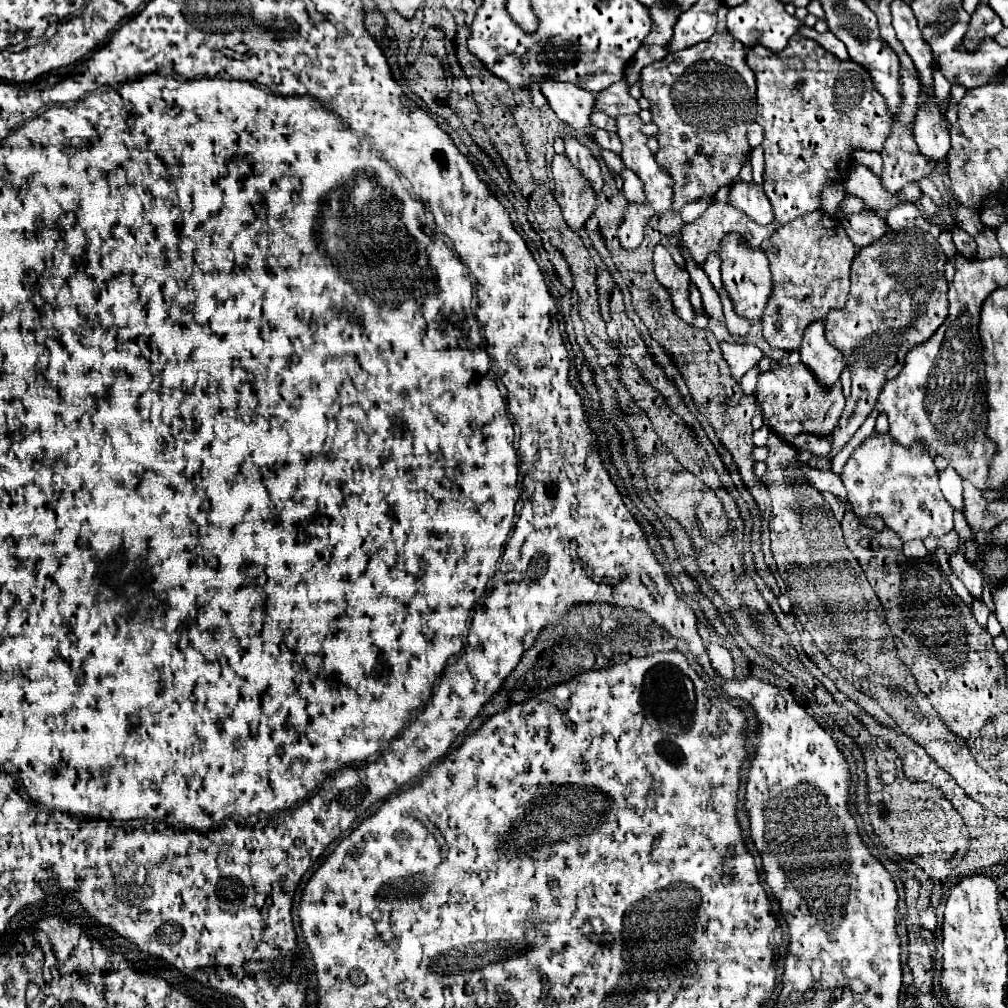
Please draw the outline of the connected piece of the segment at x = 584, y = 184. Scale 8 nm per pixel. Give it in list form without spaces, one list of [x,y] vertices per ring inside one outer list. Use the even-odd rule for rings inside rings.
[[[556,154],[552,160],[554,198],[562,210],[566,224],[578,232],[596,208],[596,194],[586,178],[570,164],[566,154]]]

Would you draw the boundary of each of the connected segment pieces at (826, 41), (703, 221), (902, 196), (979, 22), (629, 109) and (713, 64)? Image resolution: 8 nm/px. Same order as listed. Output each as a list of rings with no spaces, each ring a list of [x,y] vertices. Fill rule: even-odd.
[[[802,26],[800,30],[798,30],[798,34],[804,34],[804,36],[810,36],[812,40],[816,40],[818,44],[822,44],[828,52],[832,52],[834,56],[838,56],[840,60],[848,60],[850,56],[848,56],[848,52],[846,52],[846,46],[836,38],[836,36],[832,36],[832,32],[826,32],[826,34],[818,34],[816,30],[812,30],[812,28],[806,28],[806,26]]]
[[[714,202],[714,204],[710,204],[710,206],[704,210],[704,214],[702,214],[698,220],[694,220],[692,224],[686,224],[686,226],[682,228],[680,246],[684,246],[684,248],[690,252],[692,262],[702,268],[704,262],[706,262],[706,258],[708,258],[708,254],[720,250],[720,242],[722,242],[722,238],[724,238],[726,234],[738,234],[738,236],[742,236],[742,240],[748,242],[752,248],[760,248],[760,244],[762,244],[764,240],[768,240],[774,230],[776,230],[776,224],[774,224],[774,222],[768,224],[768,226],[758,226],[758,224],[750,222],[750,218],[748,218],[744,212],[738,212],[738,210],[732,208],[730,204],[718,204],[718,202]]]
[[[910,182],[906,188],[902,188],[898,194],[898,200],[900,202],[916,202],[920,196],[922,196],[922,192],[918,190],[918,186],[914,184],[914,182]]]
[[[978,4],[970,20],[970,32],[966,34],[966,48],[976,48],[986,36],[996,36],[1002,28],[998,14],[988,4]]]
[[[624,80],[612,84],[610,88],[596,94],[596,108],[602,110],[610,118],[618,118],[624,114],[638,114],[640,106],[638,100],[634,100],[628,92],[628,86]]]
[[[728,32],[714,34],[710,40],[684,48],[680,52],[668,54],[658,64],[650,64],[640,72],[642,96],[651,103],[650,110],[656,118],[656,124],[668,132],[658,134],[658,152],[654,154],[658,166],[674,180],[672,190],[672,210],[680,210],[688,202],[696,202],[704,196],[716,194],[722,186],[732,186],[738,180],[738,172],[744,162],[750,158],[750,144],[746,140],[746,128],[754,122],[756,116],[756,80],[754,72],[746,64],[746,48]],[[710,118],[716,118],[716,124],[710,124]]]

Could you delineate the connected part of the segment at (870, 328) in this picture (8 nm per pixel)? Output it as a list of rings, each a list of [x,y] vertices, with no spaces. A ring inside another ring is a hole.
[[[886,232],[880,240],[862,248],[860,254],[856,256],[850,272],[852,286],[850,286],[848,302],[844,308],[830,312],[830,316],[826,318],[826,340],[844,354],[844,360],[852,372],[852,392],[850,398],[846,398],[846,408],[842,412],[842,418],[838,420],[838,426],[832,432],[832,450],[828,454],[830,460],[844,448],[844,444],[854,436],[854,432],[862,426],[866,416],[872,412],[878,394],[882,392],[884,386],[884,374],[896,364],[896,362],[886,362],[886,358],[892,354],[898,360],[904,358],[904,354],[910,348],[926,342],[946,320],[948,282],[944,278],[944,264],[946,264],[946,256],[942,248],[928,234],[910,236],[906,232]]]

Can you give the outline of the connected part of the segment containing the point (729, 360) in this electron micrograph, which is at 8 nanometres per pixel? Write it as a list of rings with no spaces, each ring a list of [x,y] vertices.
[[[722,342],[722,356],[726,360],[726,364],[730,366],[730,376],[740,382],[740,378],[758,364],[758,360],[762,358],[762,352],[756,346],[742,346],[742,344],[730,344],[730,342]]]

